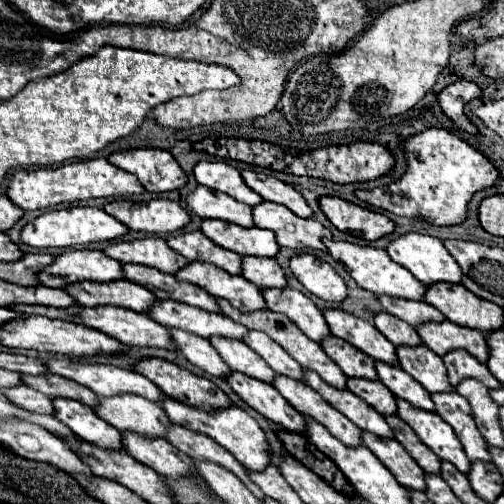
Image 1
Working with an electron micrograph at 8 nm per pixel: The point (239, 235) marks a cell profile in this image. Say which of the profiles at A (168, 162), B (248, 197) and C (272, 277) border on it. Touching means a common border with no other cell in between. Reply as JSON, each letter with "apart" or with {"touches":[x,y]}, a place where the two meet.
{"A":"apart","B":"apart","C":{"touches":[258,256]}}

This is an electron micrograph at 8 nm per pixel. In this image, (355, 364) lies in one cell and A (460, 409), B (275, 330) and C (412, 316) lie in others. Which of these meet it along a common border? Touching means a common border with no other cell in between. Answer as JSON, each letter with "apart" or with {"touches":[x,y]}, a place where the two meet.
{"A":"apart","B":{"touches":[333,360]},"C":"apart"}

